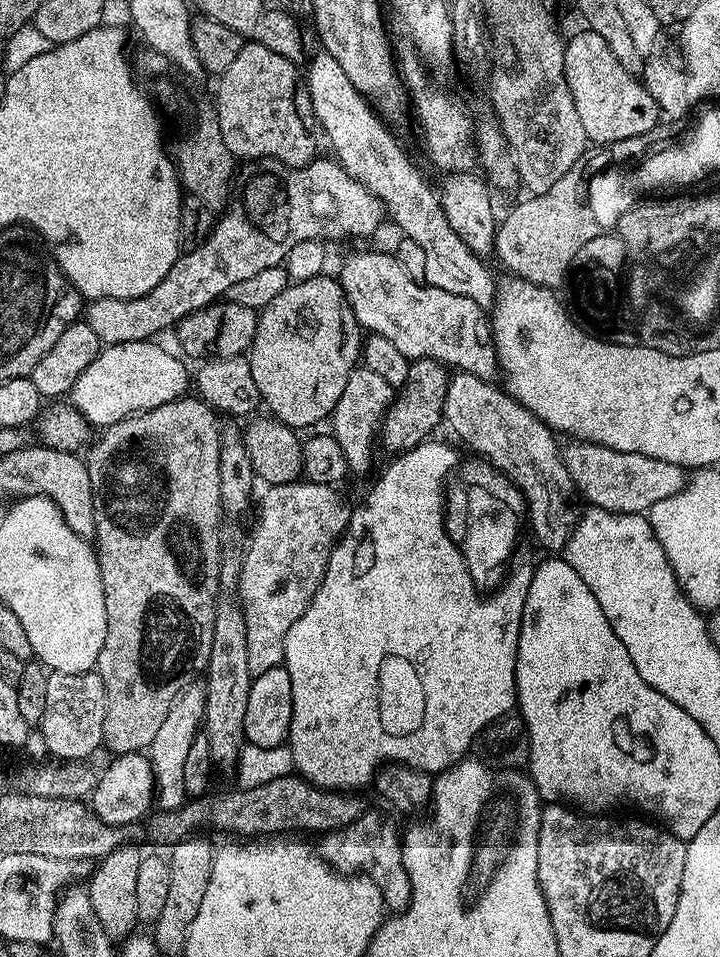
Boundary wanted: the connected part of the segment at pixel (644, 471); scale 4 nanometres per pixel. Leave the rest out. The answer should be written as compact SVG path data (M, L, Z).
M589 440L565 443L560 457L570 474L581 501L593 508L618 514L644 514L662 498L678 494L686 483L685 469L676 464L662 462L658 458L646 458L646 454L630 454L622 450L610 450Z

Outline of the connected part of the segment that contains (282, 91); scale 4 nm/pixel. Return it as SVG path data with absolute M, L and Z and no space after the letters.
M246 42L242 46L242 50L238 50L238 58L234 58L234 62L230 62L230 66L226 66L224 72L219 73L218 80L220 85L216 88L216 96L214 95L214 107L216 117L218 118L218 130L222 130L222 139L226 142L226 150L230 150L230 154L240 162L251 162L254 160L276 160L279 164L284 164L288 168L304 168L311 160L317 159L316 140L312 137L312 132L308 129L308 123L313 123L312 103L308 97L308 90L305 81L302 79L302 72L296 69L297 65L293 61L288 60L282 54L278 54L274 50L266 50L266 46Z

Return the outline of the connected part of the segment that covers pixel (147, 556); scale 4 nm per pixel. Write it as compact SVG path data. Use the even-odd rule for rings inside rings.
M181 398L166 402L157 408L128 416L117 424L107 425L104 432L87 449L86 463L90 482L94 490L94 526L96 535L94 547L102 574L102 594L106 598L106 642L96 659L95 671L99 672L106 686L106 722L104 723L105 749L109 748L116 756L131 752L143 753L154 742L158 729L166 719L170 706L176 701L180 691L197 679L196 672L203 673L211 652L214 638L214 620L218 597L221 595L219 570L222 547L222 513L220 510L220 426L217 413L199 398Z

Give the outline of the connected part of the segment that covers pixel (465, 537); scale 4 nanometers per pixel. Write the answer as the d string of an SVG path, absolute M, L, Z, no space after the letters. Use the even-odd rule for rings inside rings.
M475 487L464 491L468 492L460 492L450 500L451 515L453 512L464 523L464 533L458 536L458 547L476 587L492 590L501 583L502 573L517 551L516 535L520 532L520 520L516 517L515 510L499 504L493 493Z

